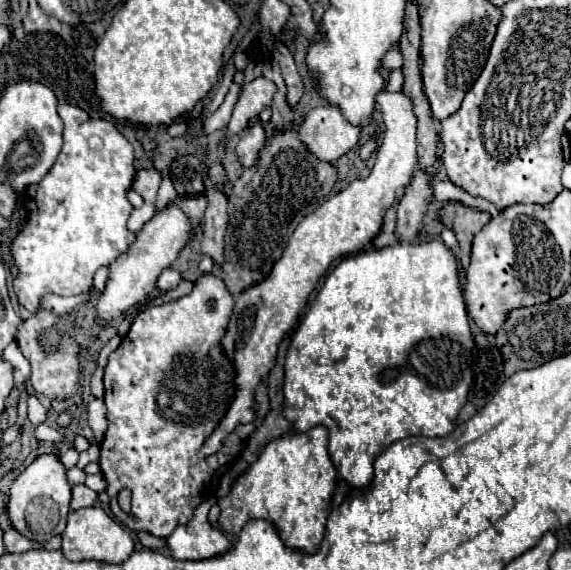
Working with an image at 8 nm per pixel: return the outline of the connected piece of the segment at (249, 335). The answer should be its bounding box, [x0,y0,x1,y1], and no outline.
[200,90,418,456]

